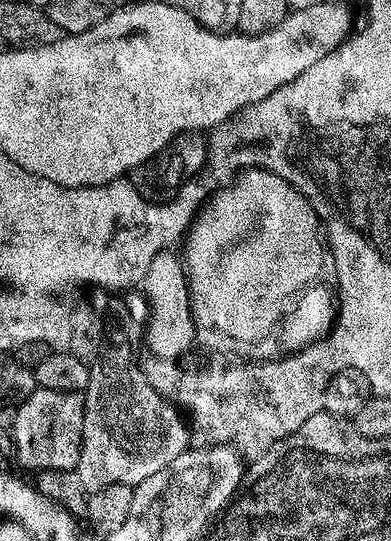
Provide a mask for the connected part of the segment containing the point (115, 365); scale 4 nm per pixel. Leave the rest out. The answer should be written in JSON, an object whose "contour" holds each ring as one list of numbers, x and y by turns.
{"contour":[[129,344,100,349,83,395,83,442,76,470,89,492,111,484,137,485,190,447,191,428,186,417,179,408,177,413,172,399,159,395,147,382,138,353,133,353]]}

